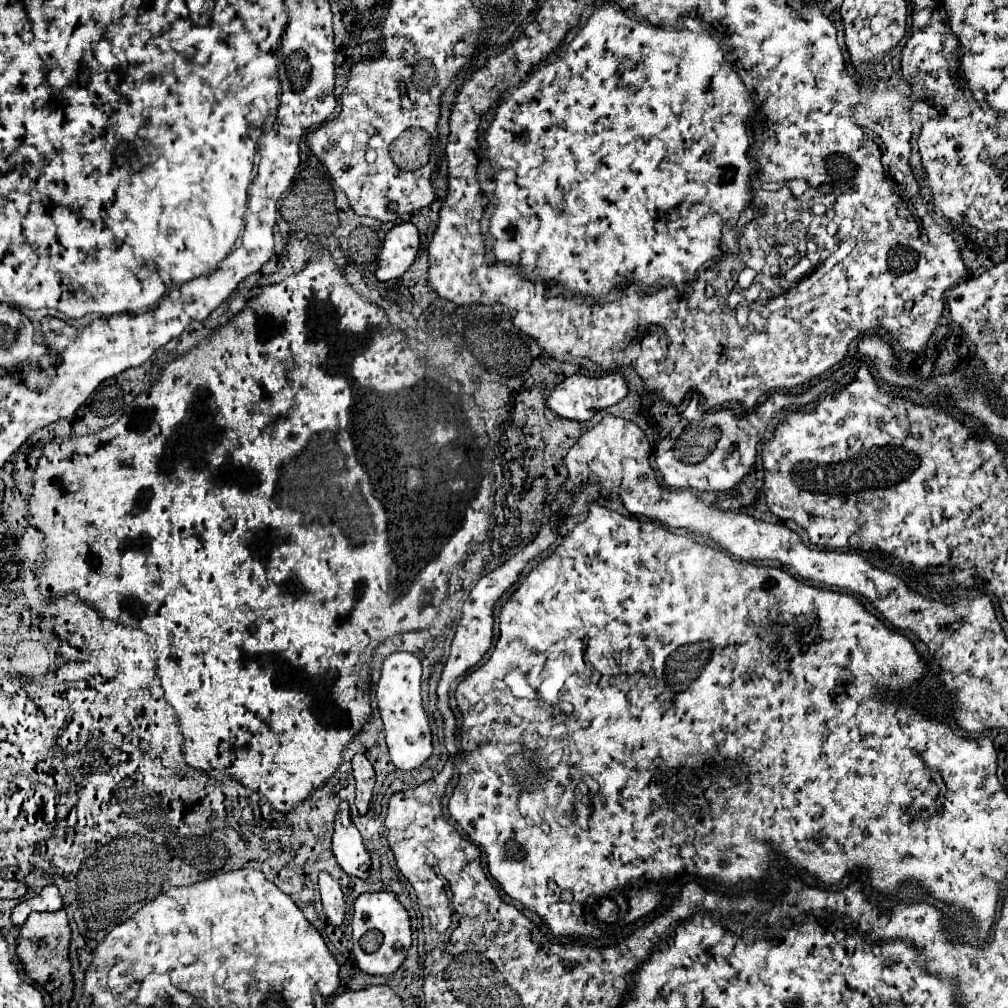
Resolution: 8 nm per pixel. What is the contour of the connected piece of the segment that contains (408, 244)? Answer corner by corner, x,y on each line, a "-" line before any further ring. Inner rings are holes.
403,222
393,226
381,246
379,264
375,276
379,282
387,282
399,278
413,264
419,250
419,232
413,224

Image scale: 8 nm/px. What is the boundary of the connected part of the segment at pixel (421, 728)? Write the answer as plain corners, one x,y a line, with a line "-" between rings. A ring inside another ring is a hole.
393,652
383,660
381,678
377,684
377,704
385,724
385,742
391,762
401,770
421,766
433,752
431,730
421,706
421,662
409,652

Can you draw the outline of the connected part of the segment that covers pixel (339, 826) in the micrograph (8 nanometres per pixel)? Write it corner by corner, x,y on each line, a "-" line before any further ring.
347,802
339,804
339,812
335,816
335,826
333,826
333,848
331,850
345,874
351,874
363,880
369,876
371,860
363,846
359,830
351,822

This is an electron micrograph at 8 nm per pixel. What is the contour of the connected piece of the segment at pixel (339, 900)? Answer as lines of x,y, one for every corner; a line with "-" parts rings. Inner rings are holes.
327,872
319,874
319,894
321,894
327,920
333,926
339,926
345,918
345,900
343,900
343,892
339,884

